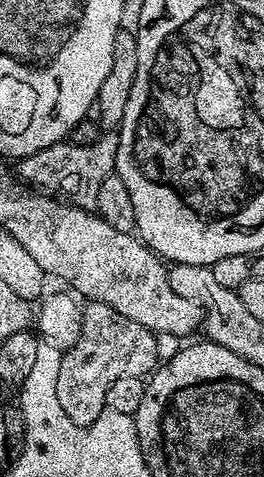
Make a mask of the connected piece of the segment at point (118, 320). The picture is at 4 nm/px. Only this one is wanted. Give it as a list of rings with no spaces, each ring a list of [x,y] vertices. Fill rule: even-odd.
[[[88,303],[83,309],[81,334],[75,345],[63,352],[61,370],[57,374],[57,402],[61,402],[61,410],[65,410],[74,424],[92,424],[104,412],[109,386],[113,386],[117,378],[146,377],[155,371],[160,359],[155,340],[156,333],[140,322],[133,322],[109,305]]]

